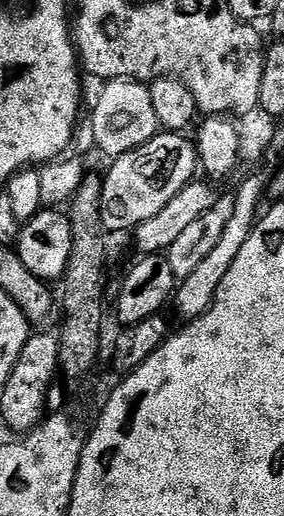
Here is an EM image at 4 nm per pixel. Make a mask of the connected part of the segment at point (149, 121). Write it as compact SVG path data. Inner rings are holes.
M123 79L120 81L107 81L101 86L102 94L94 105L94 141L102 153L107 153L107 158L113 159L148 143L158 136L160 126L156 119L156 111L152 107L152 95L149 84L141 81Z

